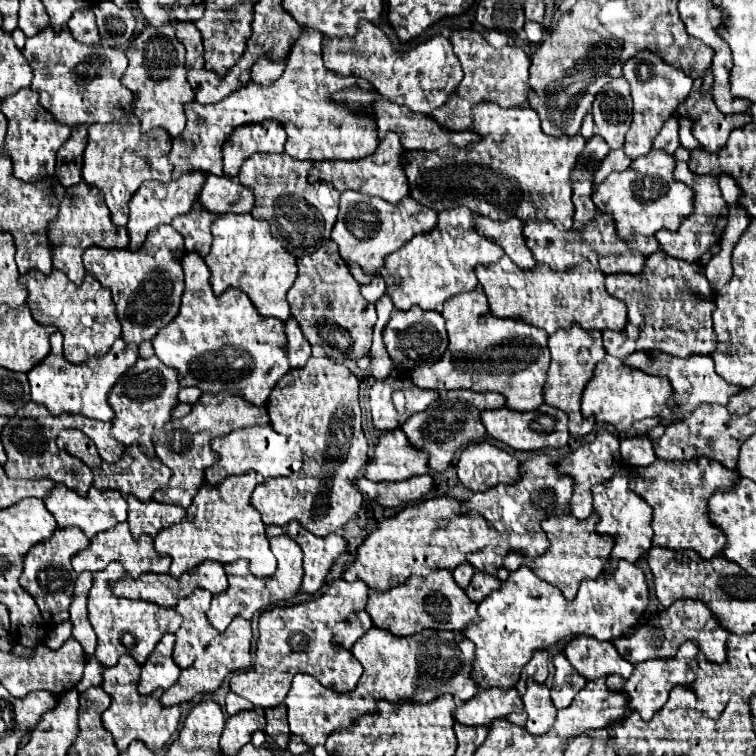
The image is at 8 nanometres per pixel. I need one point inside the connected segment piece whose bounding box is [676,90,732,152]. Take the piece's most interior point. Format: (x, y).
(711, 129)

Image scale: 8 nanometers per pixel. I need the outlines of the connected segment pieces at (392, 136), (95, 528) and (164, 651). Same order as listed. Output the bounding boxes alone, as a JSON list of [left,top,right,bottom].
[[309,132,410,204],[44,484,128,538],[138,634,180,696]]

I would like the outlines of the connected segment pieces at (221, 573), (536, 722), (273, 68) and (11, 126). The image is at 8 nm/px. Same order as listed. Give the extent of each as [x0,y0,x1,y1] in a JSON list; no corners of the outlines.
[[190,562,228,594],[522,680,558,736],[252,60,284,84],[2,88,72,182]]

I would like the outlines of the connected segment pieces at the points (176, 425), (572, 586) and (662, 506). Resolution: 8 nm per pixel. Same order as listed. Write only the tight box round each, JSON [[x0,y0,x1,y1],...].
[[154,392,268,508],[530,512,614,600],[630,458,740,558]]

